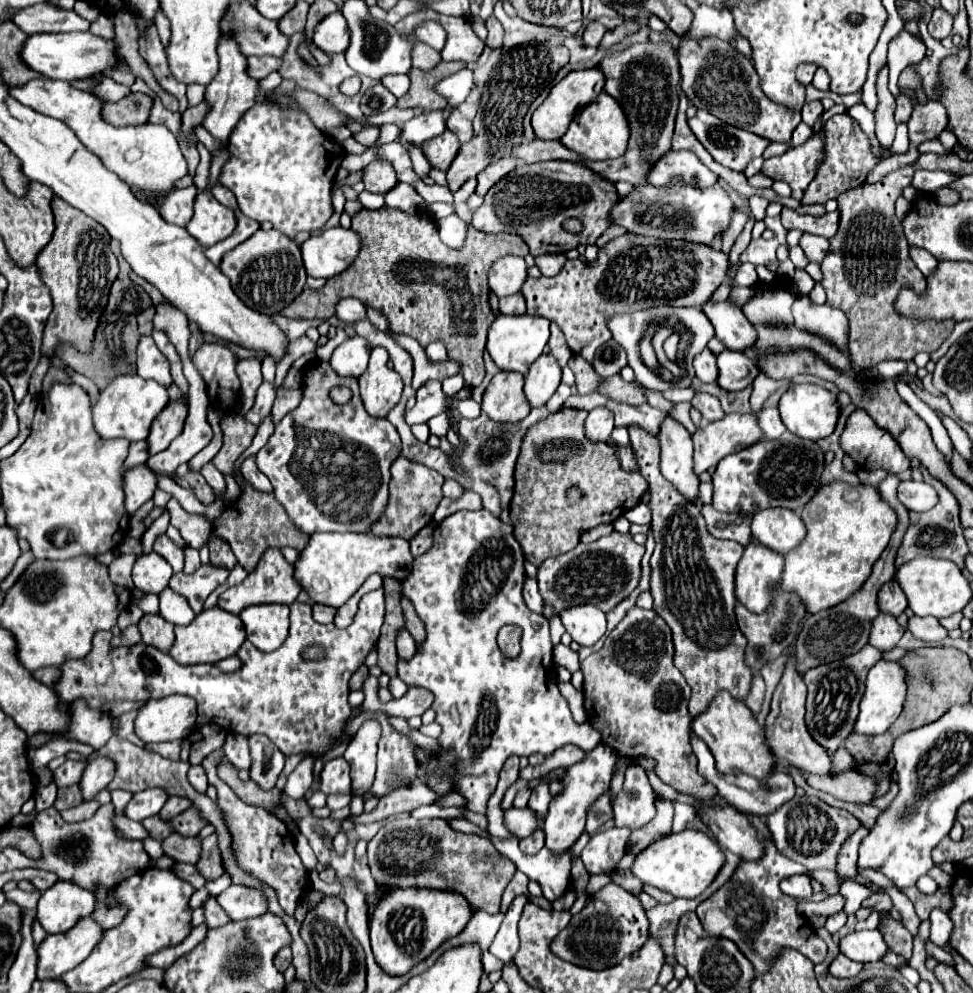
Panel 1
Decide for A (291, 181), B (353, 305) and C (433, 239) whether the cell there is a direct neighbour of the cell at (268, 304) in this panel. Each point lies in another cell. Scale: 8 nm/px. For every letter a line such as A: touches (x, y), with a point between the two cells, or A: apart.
A: touches (282, 233)
B: apart
C: touches (294, 299)

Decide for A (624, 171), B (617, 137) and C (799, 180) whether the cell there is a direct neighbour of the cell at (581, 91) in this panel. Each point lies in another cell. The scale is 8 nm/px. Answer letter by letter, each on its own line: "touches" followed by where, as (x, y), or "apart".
A: touches (603, 75)
B: touches (579, 112)
C: apart

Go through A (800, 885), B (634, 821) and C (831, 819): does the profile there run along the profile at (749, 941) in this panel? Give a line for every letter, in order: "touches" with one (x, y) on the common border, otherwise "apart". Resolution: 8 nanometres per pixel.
A: touches (790, 876)
B: apart
C: touches (799, 862)

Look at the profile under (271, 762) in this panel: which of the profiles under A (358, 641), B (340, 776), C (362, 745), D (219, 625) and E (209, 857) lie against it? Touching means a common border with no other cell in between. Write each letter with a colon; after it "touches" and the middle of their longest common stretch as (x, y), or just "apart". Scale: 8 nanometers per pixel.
A: touches (270, 740)
B: apart
C: apart
D: apart
E: apart

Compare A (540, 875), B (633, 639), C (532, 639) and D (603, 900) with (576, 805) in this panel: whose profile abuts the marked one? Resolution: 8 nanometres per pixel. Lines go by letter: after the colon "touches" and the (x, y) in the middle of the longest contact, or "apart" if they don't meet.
A: touches (555, 853)
B: touches (609, 746)
C: touches (594, 747)
D: apart

